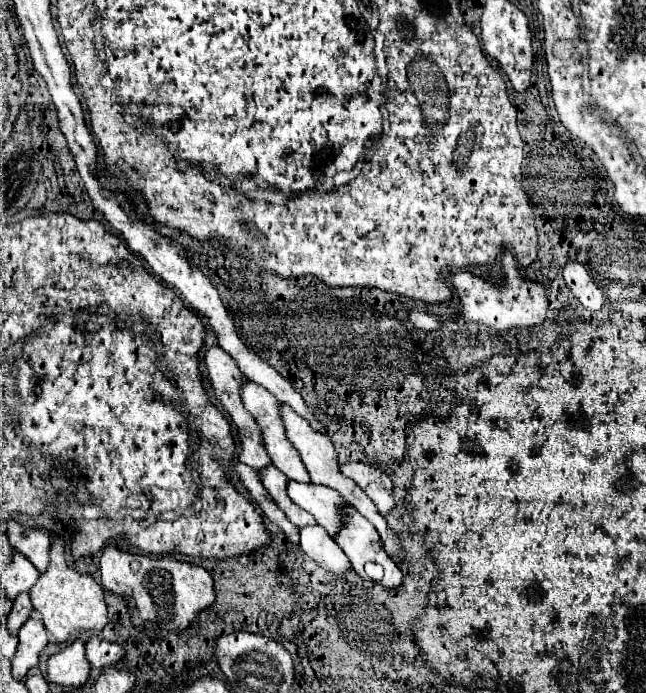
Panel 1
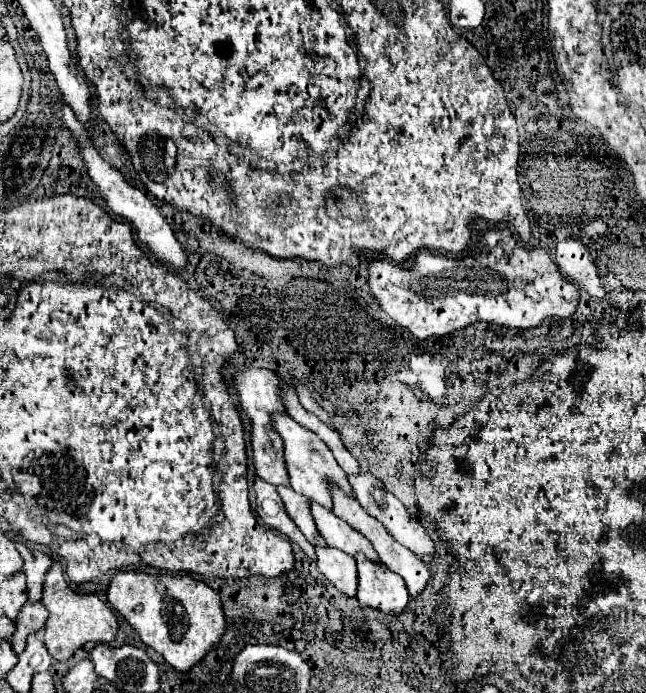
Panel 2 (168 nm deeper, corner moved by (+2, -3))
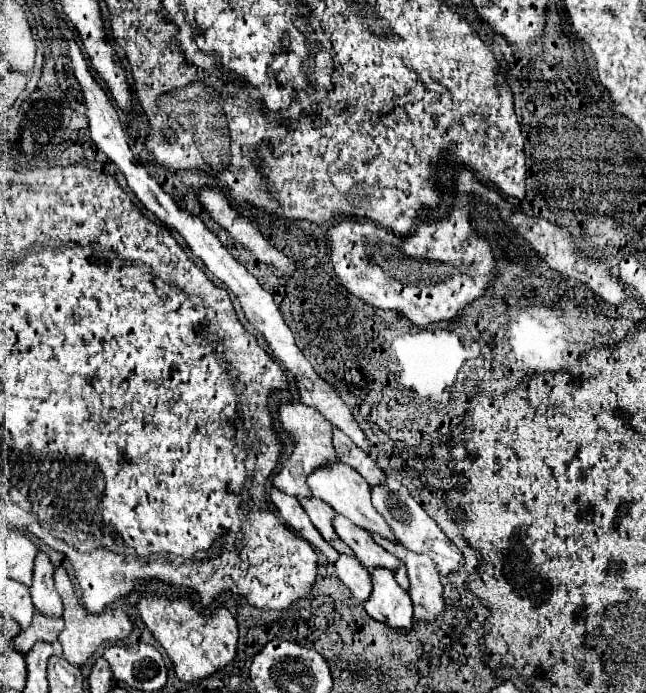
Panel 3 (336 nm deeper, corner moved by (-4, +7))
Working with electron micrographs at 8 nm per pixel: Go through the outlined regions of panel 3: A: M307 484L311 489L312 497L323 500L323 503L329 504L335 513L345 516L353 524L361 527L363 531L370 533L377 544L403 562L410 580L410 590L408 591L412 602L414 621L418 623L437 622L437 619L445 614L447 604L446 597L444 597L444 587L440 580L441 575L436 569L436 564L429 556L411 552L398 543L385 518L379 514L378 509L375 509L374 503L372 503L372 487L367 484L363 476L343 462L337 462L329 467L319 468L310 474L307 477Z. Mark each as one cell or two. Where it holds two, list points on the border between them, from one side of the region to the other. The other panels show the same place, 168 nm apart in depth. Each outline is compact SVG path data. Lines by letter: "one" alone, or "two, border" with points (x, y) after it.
A: two, border (372, 535), (377, 534), (382, 538), (397, 543)

